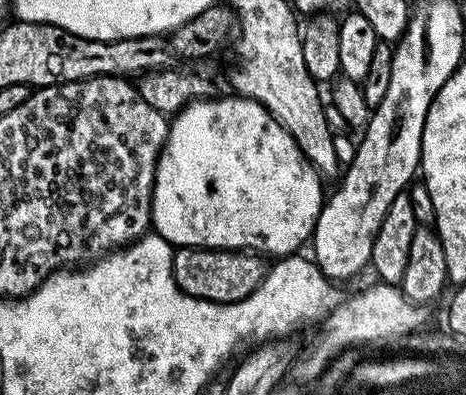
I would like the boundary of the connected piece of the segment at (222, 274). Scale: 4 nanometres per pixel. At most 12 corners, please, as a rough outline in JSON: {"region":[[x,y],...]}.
{"region":[[178,248],[176,286],[231,304],[262,284],[267,261],[249,250]]}

